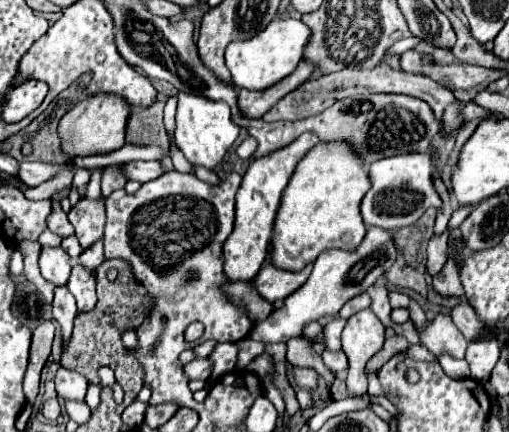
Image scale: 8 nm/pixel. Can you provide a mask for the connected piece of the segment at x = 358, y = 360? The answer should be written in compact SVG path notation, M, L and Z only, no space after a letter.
M371 309L359 311L347 319L347 325L343 329L343 351L349 359L347 375L349 393L353 395L367 393L365 365L383 347L383 341L385 327Z

